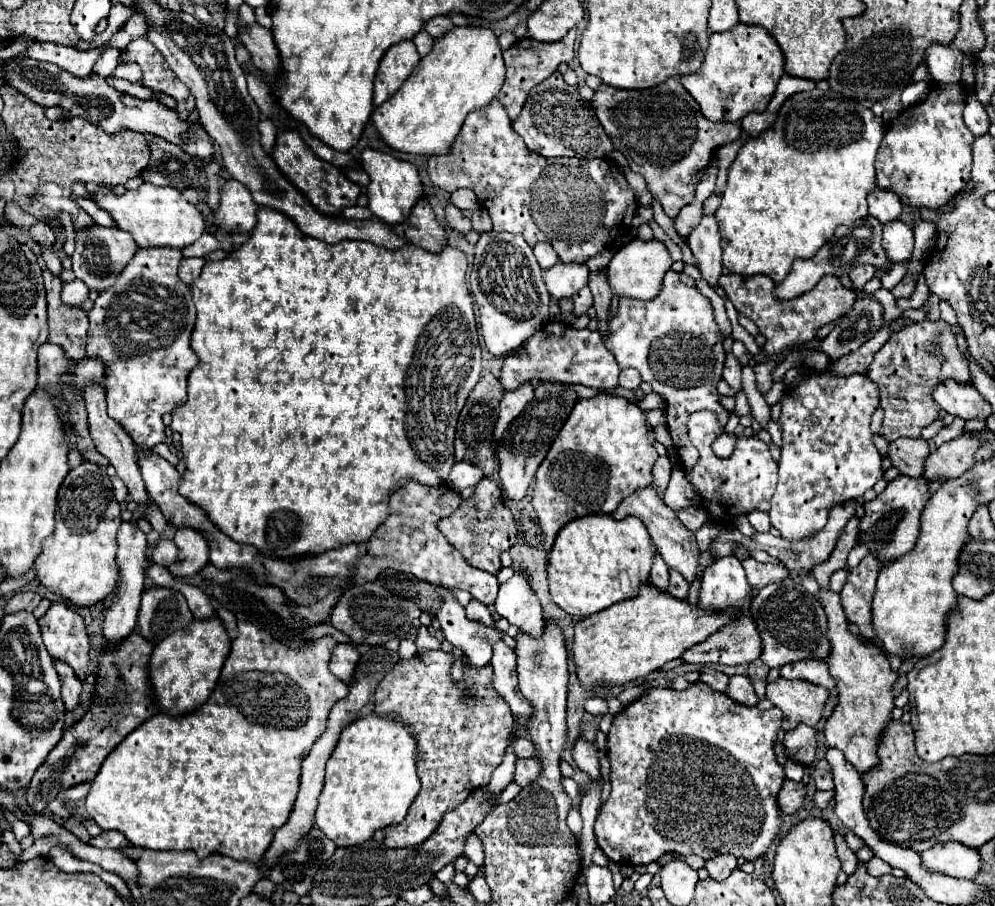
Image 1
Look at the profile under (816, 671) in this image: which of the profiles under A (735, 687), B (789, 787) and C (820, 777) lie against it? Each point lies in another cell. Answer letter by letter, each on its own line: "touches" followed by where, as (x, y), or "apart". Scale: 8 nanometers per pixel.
A: apart
B: apart
C: apart

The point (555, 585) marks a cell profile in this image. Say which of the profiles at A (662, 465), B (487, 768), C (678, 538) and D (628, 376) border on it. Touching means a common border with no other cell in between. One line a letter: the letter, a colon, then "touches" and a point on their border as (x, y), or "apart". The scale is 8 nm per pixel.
A: apart
B: apart
C: touches (643, 525)
D: apart

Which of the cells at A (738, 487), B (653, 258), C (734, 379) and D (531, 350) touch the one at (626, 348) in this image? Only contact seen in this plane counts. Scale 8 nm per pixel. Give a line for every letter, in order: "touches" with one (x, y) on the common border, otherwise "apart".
A: touches (688, 432)
B: touches (653, 296)
C: touches (722, 365)
D: touches (610, 352)

